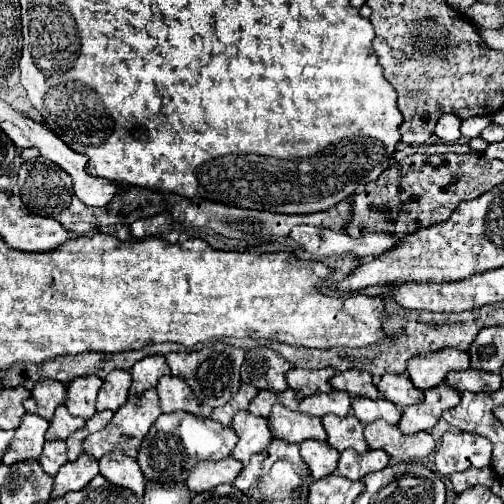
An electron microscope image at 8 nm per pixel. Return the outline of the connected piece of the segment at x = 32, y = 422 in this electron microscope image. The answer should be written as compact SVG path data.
M25 414L19 428L15 430L15 436L9 444L9 448L3 454L5 464L15 464L29 458L39 458L45 444L45 432L49 428L49 422L35 414Z

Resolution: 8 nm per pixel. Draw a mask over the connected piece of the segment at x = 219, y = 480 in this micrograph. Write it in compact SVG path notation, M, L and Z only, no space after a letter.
M231 456L225 460L219 460L219 462L205 460L201 466L193 468L193 472L189 474L187 488L193 494L201 494L201 492L213 490L219 484L233 484L233 480L241 472L241 468L243 468L243 464Z

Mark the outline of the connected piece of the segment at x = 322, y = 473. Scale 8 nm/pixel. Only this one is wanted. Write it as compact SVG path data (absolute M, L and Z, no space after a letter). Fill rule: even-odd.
M305 440L301 442L301 458L307 462L313 480L317 480L335 472L339 452L335 448L329 448L327 442Z

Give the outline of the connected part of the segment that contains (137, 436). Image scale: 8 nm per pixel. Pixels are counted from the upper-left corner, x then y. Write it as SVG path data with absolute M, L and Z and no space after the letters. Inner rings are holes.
M149 388L147 392L139 394L139 396L129 396L129 400L123 404L121 410L115 412L113 420L99 432L89 434L83 440L83 450L91 456L95 456L97 460L109 452L123 452L131 458L137 456L137 450L141 446L141 440L145 438L145 434L149 432L149 426L161 416L161 408L159 408L159 396L155 388Z

